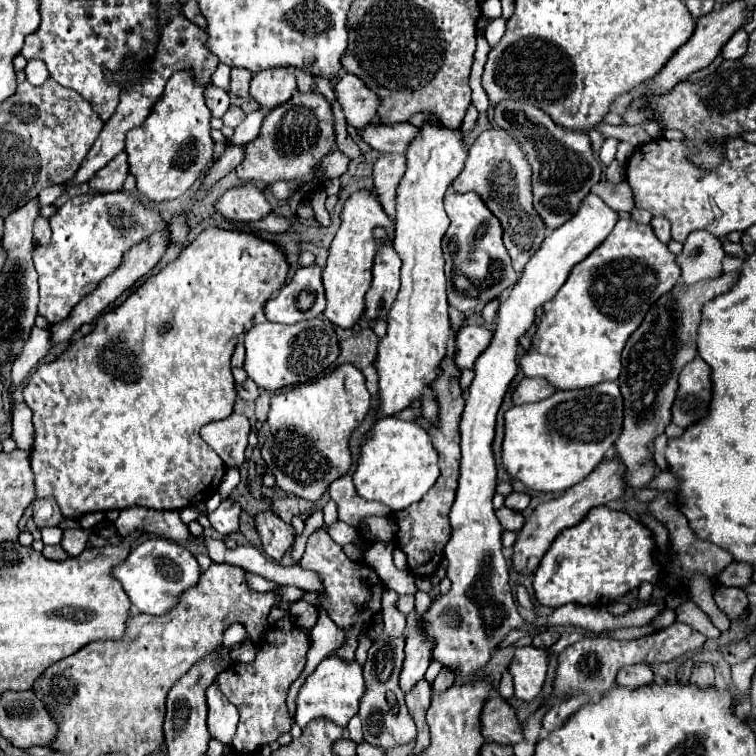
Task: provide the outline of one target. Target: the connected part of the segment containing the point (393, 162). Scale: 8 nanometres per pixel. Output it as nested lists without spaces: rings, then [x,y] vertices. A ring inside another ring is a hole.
[[[382,153],[374,163],[374,187],[378,189],[378,197],[382,207],[396,217],[396,189],[406,171],[406,155],[404,153]]]

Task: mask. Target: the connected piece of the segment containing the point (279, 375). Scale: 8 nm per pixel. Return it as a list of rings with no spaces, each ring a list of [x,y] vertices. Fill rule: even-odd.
[[[322,317],[300,321],[294,325],[264,321],[246,331],[244,345],[244,371],[264,391],[278,391],[294,383],[308,383],[316,379],[324,369],[328,369],[340,353],[338,335],[334,327],[326,323]]]

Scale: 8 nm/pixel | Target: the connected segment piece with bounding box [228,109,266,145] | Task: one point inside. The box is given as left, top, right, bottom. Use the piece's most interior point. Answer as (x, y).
(249, 128)

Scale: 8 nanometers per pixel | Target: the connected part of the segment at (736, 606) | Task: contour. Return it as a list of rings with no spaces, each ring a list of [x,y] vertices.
[[[718,587],[714,591],[714,601],[732,621],[738,619],[748,607],[748,597],[740,587]]]

